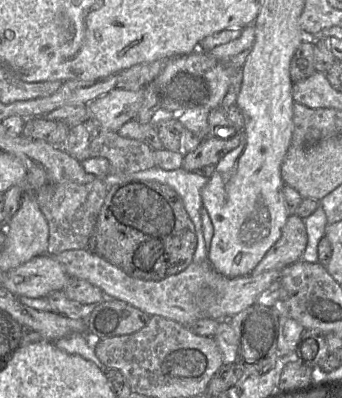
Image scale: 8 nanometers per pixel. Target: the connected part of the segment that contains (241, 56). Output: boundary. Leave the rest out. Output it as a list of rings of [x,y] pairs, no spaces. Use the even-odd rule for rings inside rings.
[[[251,24],[243,28],[242,34],[237,39],[219,45],[207,52],[223,66],[240,69],[250,54],[254,41],[255,27],[254,24]]]

